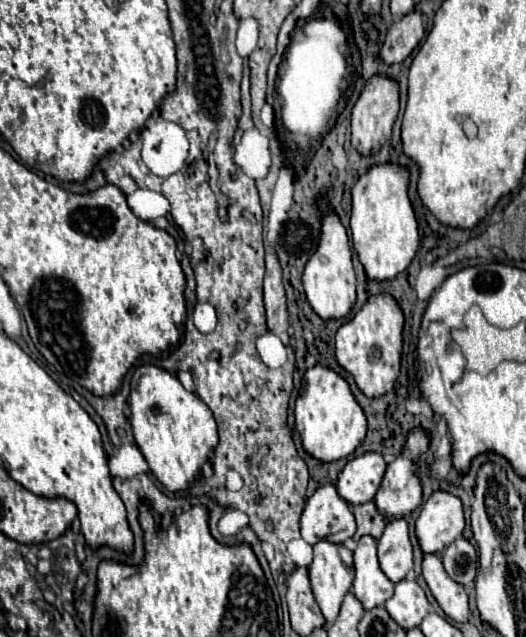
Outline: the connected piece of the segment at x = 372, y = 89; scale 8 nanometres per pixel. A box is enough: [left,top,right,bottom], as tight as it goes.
[352,75,398,155]

